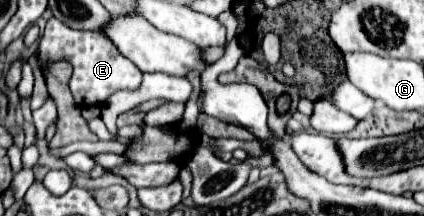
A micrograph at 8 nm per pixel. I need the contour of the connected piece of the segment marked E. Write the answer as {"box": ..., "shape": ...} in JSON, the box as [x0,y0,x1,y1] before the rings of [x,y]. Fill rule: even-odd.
{"box":[36,18,142,104],"shape":[[[56,18],[48,20],[46,30],[38,42],[36,54],[40,68],[44,68],[46,62],[58,62],[58,60],[68,60],[72,64],[74,74],[70,80],[70,90],[78,104],[106,102],[114,92],[136,90],[142,84],[142,72],[130,60],[126,60],[126,56],[118,52],[114,42],[104,32],[72,30]]]}

